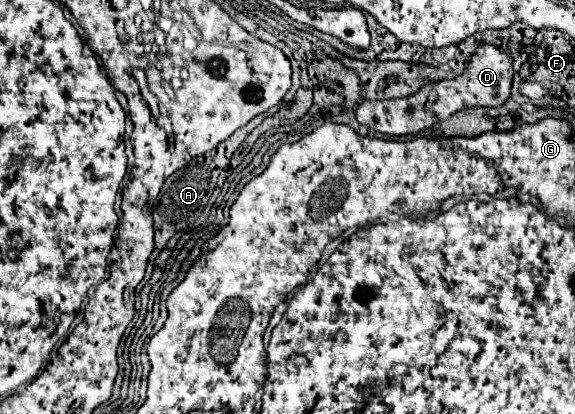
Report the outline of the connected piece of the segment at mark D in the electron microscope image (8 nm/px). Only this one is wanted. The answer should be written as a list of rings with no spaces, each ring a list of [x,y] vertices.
[[[479,43],[477,51],[471,55],[465,71],[459,77],[423,85],[415,95],[391,99],[391,101],[363,101],[359,103],[355,117],[361,125],[369,129],[377,129],[385,135],[415,135],[423,129],[433,127],[435,123],[451,117],[453,113],[461,111],[463,107],[499,107],[511,95],[511,81],[513,81],[513,65],[511,55],[501,51],[493,43]]]

